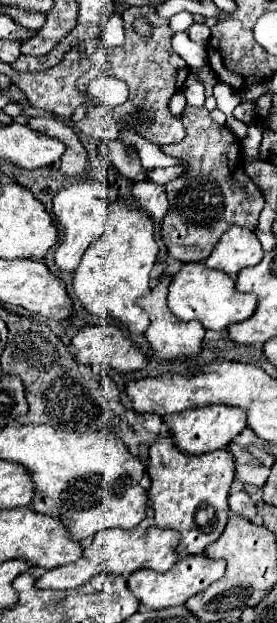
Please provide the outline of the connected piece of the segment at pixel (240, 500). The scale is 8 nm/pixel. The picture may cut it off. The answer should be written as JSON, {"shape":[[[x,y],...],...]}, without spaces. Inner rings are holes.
{"shape":[[[236,492],[236,494],[232,494],[232,496],[228,498],[228,502],[230,502],[230,512],[232,512],[234,516],[242,516],[242,518],[246,518],[246,520],[254,520],[254,516],[256,516],[256,506],[254,506],[254,502],[250,500],[250,496],[248,496],[246,492]]]}

